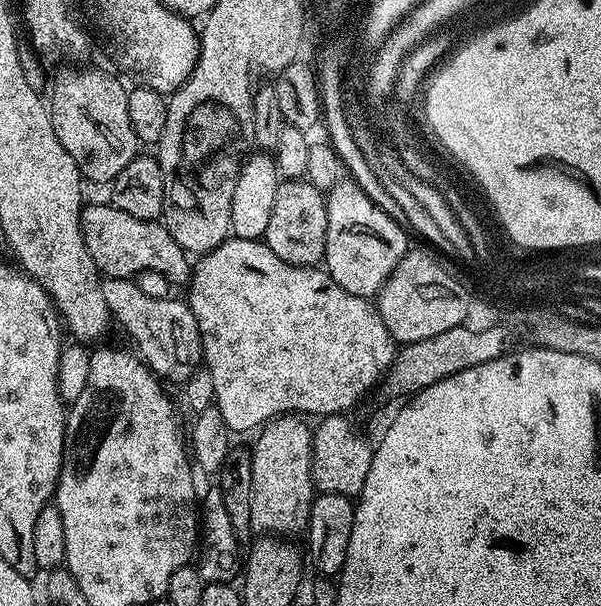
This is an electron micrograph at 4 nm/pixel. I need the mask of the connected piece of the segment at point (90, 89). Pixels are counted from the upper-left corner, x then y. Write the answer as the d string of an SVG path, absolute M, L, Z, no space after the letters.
M65 69L57 77L53 85L53 98L48 98L51 127L55 127L55 135L59 135L59 143L63 143L63 151L75 159L82 178L89 181L105 181L111 183L139 155L139 142L131 127L131 115L127 111L129 89L117 77L104 73L101 69L85 69L82 73L72 73Z

